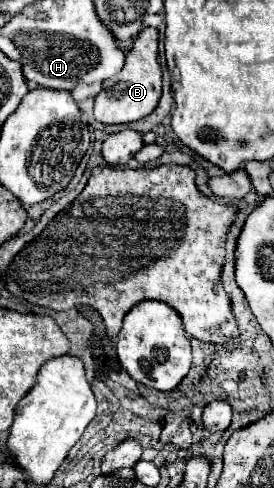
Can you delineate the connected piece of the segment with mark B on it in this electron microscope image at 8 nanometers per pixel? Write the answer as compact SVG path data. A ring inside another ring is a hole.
M144 27L136 35L132 49L126 53L124 67L114 75L114 83L108 79L102 83L102 91L94 99L94 117L100 123L130 123L150 115L162 95L162 69L158 63L158 31L154 27Z

